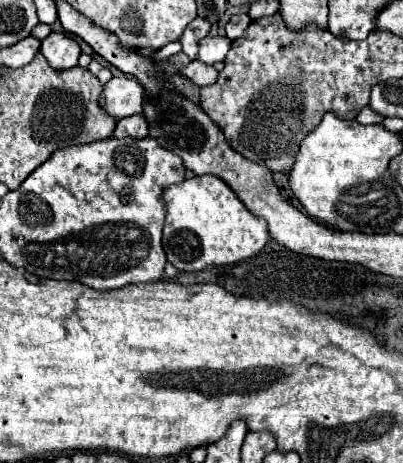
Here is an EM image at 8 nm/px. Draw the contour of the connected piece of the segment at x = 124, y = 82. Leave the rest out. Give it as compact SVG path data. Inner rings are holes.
M113 77L105 83L105 91L101 95L103 109L115 119L129 117L143 111L145 89L139 81L129 77Z

